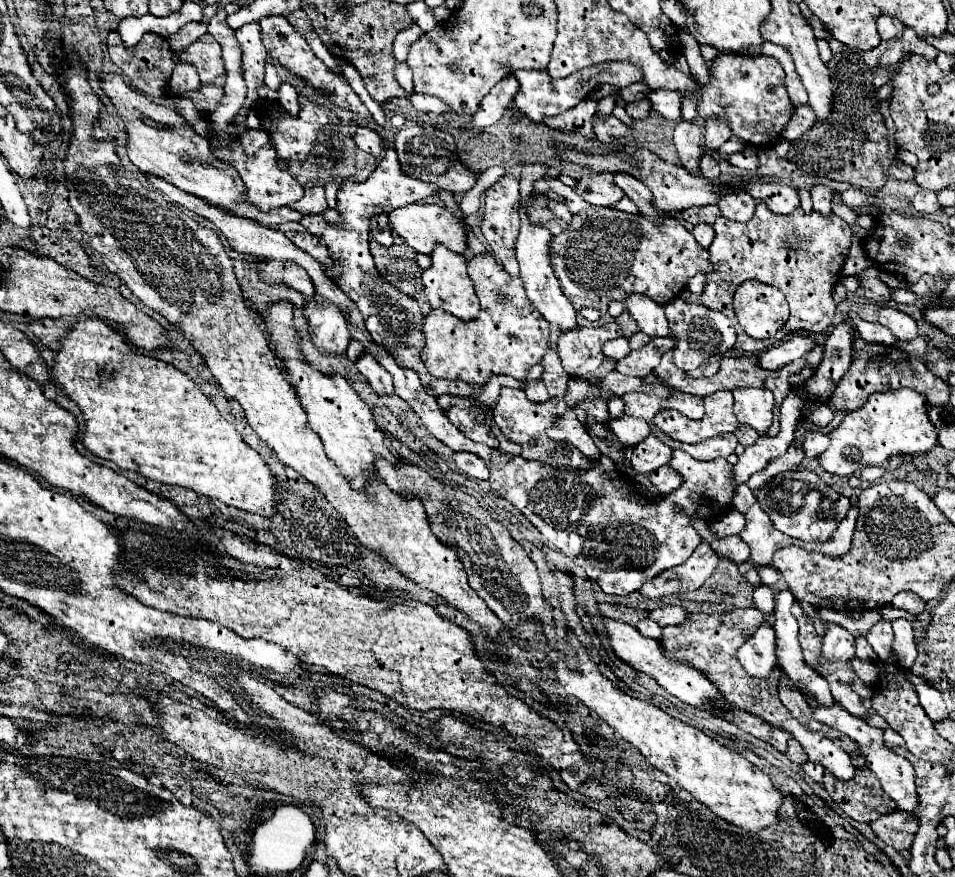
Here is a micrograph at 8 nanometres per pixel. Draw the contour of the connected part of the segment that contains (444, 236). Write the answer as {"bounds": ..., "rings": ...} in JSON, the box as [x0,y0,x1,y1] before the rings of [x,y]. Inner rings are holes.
{"bounds":[388,204,466,254],"rings":[[[408,204],[402,208],[396,208],[388,214],[388,226],[394,234],[398,234],[408,246],[412,246],[416,252],[430,254],[434,250],[434,244],[444,244],[452,252],[464,254],[466,252],[466,234],[460,224],[447,208],[440,204]]]}

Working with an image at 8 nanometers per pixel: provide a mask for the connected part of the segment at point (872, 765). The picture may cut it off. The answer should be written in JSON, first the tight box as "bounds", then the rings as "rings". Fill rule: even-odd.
{"bounds":[806,694,916,812],"rings":[[[806,694],[806,702],[808,702],[808,706],[810,706],[810,710],[812,710],[812,714],[814,714],[814,718],[816,718],[818,722],[828,724],[830,728],[836,728],[836,730],[844,732],[846,736],[854,738],[854,740],[860,744],[860,748],[862,748],[862,752],[864,752],[864,756],[866,756],[866,764],[868,764],[868,768],[876,774],[876,778],[880,780],[882,790],[896,802],[896,806],[898,806],[900,810],[912,812],[912,810],[916,808],[916,782],[914,782],[914,780],[916,780],[916,772],[914,772],[914,768],[910,766],[910,762],[908,762],[906,758],[894,754],[892,750],[888,750],[888,748],[884,746],[882,730],[880,730],[880,728],[872,728],[866,720],[862,720],[862,718],[858,718],[858,716],[852,716],[850,712],[846,712],[846,710],[844,710],[842,706],[838,706],[838,704],[820,706],[818,702],[812,702],[812,698],[808,698],[808,694]]]}

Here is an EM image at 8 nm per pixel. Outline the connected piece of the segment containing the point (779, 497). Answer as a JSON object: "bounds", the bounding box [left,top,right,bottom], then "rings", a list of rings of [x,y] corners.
{"bounds":[758,470,850,542],"rings":[[[790,470],[776,476],[772,482],[758,490],[758,504],[768,512],[774,526],[802,542],[826,542],[832,538],[836,526],[846,518],[850,510],[850,500],[830,486],[826,486],[818,474],[810,470]]]}

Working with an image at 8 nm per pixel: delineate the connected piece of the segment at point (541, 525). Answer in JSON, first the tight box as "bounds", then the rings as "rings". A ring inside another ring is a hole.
{"bounds":[350,330,736,594],"rings":[[[350,330],[350,336],[364,344],[368,352],[392,374],[394,390],[400,398],[410,402],[414,412],[426,424],[426,428],[450,446],[454,452],[472,452],[480,456],[490,468],[490,484],[492,488],[512,502],[544,536],[544,540],[572,558],[578,566],[582,566],[590,580],[598,582],[602,592],[606,594],[630,594],[640,590],[644,582],[656,578],[656,574],[682,564],[694,548],[702,542],[694,528],[694,520],[714,520],[720,510],[726,510],[736,492],[734,468],[726,460],[702,462],[694,460],[690,454],[682,450],[672,450],[670,466],[682,474],[684,484],[668,496],[646,496],[636,486],[630,488],[630,494],[636,494],[640,502],[632,502],[626,498],[622,490],[618,490],[618,482],[614,482],[614,474],[622,474],[618,470],[606,472],[600,464],[600,450],[594,440],[588,436],[586,428],[580,424],[576,412],[568,408],[560,414],[554,424],[547,428],[547,434],[556,441],[565,441],[576,446],[586,458],[592,462],[592,468],[584,470],[562,470],[544,466],[536,460],[526,460],[522,456],[504,454],[496,448],[488,448],[486,444],[476,444],[448,420],[448,416],[440,410],[436,398],[422,390],[420,376],[414,370],[402,368],[394,362],[394,358],[372,338],[360,330]],[[567,432],[569,433],[567,436]]]}

